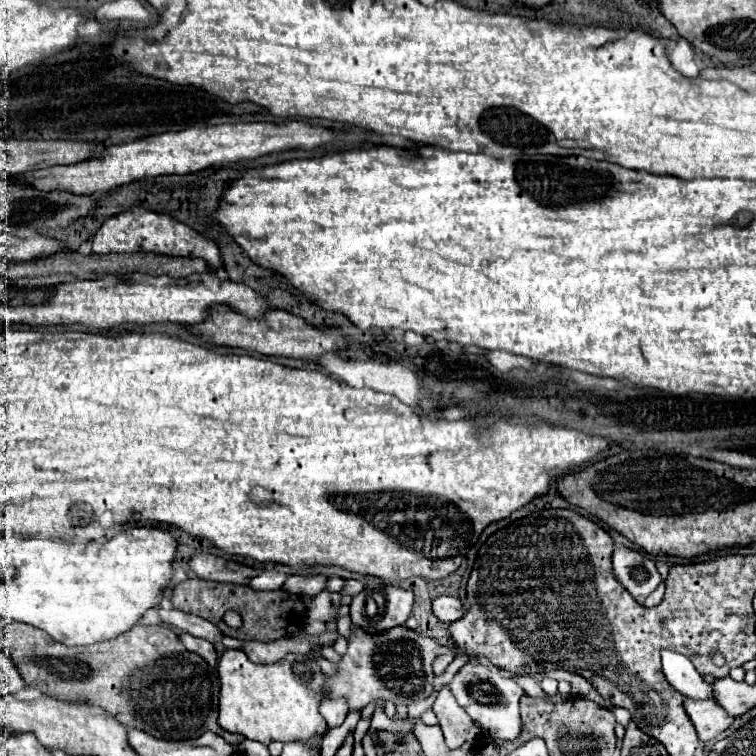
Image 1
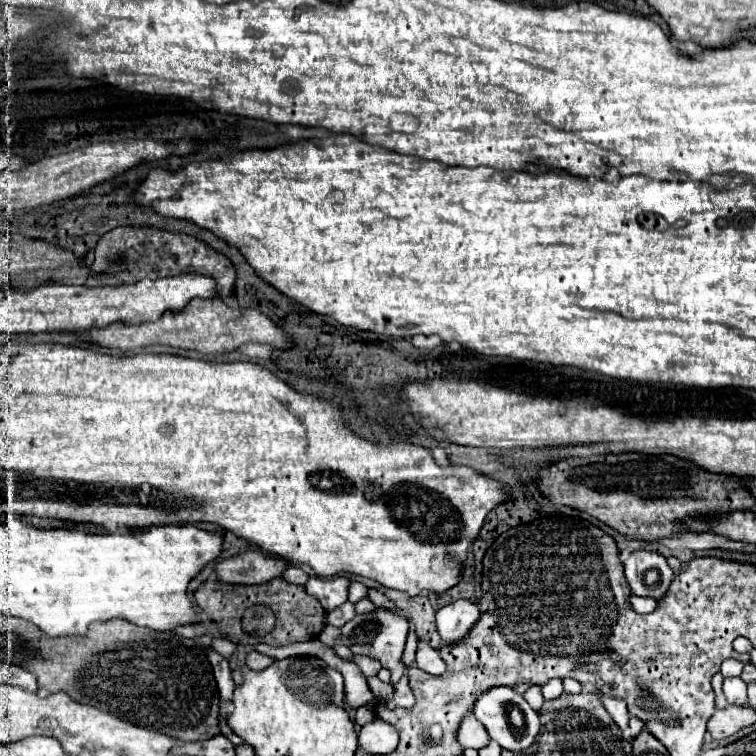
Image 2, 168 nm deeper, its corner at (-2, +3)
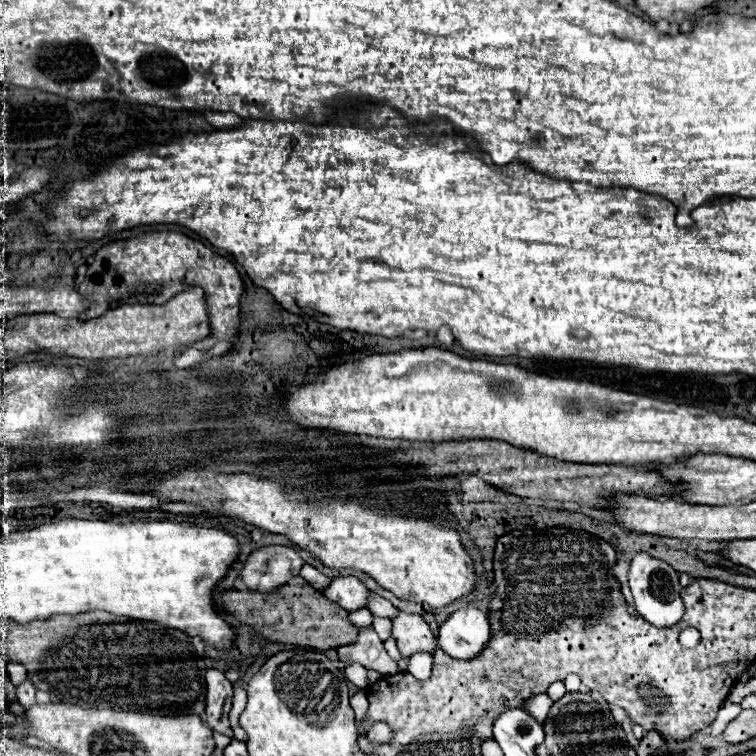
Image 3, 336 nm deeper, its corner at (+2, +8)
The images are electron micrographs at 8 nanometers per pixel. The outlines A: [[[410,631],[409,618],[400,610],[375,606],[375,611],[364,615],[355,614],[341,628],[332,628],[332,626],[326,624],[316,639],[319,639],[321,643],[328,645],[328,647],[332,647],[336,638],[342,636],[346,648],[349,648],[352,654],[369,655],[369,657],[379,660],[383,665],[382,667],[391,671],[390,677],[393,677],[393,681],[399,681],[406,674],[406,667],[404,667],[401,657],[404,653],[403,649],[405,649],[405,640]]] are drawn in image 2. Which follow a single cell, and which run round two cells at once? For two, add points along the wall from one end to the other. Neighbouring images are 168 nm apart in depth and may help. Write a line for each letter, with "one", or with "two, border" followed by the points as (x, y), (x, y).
A: one

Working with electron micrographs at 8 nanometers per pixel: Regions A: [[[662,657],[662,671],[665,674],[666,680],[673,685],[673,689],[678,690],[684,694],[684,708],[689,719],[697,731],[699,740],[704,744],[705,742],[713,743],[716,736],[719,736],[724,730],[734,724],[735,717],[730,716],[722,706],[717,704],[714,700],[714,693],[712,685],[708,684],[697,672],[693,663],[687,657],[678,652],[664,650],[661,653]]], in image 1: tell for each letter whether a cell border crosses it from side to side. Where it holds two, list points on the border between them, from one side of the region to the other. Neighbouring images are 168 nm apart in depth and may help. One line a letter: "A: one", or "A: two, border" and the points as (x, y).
A: two, border (686, 698), (700, 699), (713, 699)

